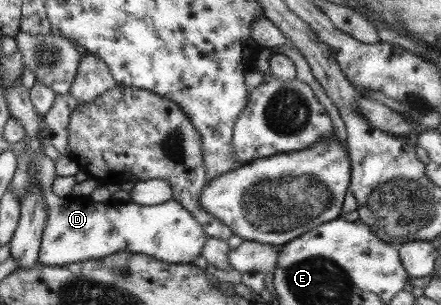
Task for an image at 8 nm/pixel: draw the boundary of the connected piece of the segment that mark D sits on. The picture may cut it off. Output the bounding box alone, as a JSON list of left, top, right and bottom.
[37,191,207,265]

